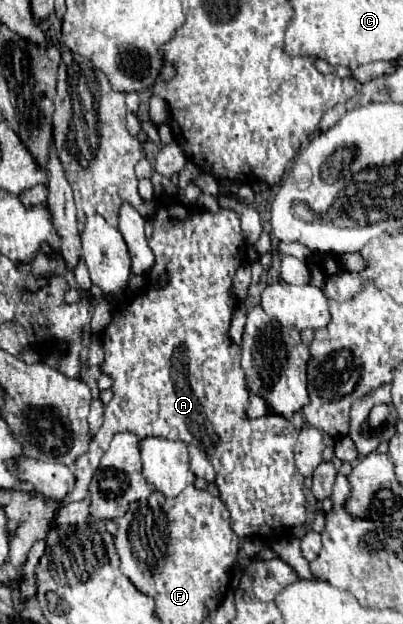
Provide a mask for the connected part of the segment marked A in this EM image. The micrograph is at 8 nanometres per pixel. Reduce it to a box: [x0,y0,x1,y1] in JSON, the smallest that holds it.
[60,202,306,538]

